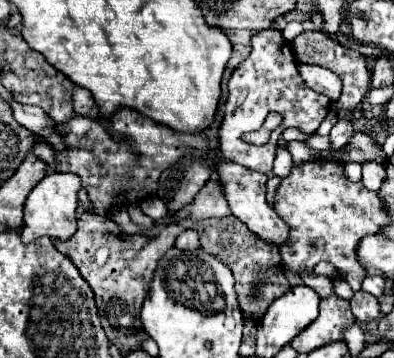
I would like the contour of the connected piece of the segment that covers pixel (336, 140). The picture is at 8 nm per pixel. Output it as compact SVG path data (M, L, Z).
M339 120L335 126L333 126L333 130L331 130L331 142L333 142L333 146L335 148L341 148L341 146L345 146L349 140L351 140L351 136L355 134L355 130L353 130L353 124L351 124L351 120Z

